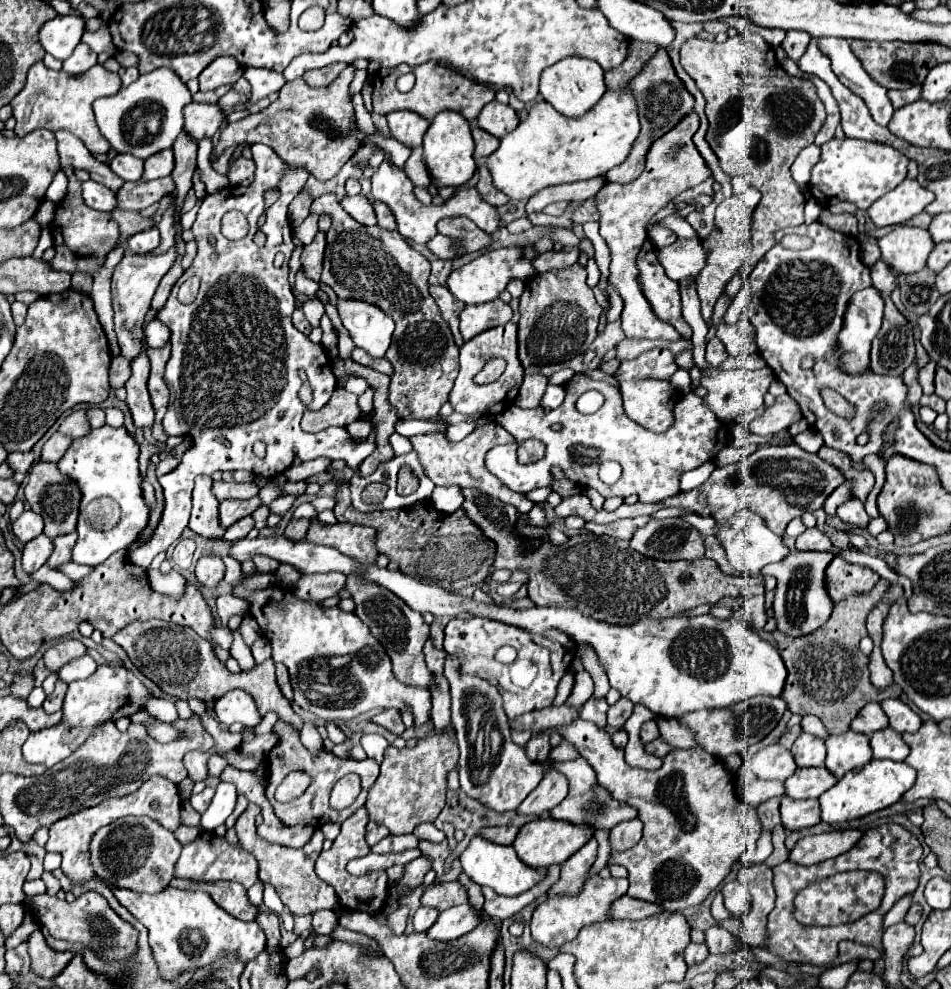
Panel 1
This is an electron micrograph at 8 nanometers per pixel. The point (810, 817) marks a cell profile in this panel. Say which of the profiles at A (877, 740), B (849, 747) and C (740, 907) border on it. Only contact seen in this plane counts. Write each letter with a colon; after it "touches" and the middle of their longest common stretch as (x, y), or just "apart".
A: apart
B: apart
C: apart

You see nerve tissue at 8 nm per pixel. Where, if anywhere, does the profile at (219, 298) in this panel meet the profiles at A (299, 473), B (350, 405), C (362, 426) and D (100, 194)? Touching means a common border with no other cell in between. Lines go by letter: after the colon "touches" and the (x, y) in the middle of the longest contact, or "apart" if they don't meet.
A: touches (319, 457)
B: touches (319, 409)
C: touches (354, 437)
D: apart

